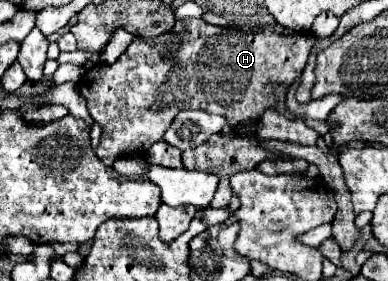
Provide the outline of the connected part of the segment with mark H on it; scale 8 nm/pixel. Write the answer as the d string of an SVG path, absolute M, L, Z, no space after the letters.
M201 18L177 20L169 32L157 38L133 38L129 50L125 50L115 64L95 64L79 80L79 92L87 100L89 114L103 130L97 156L103 160L103 164L111 166L113 160L123 154L143 154L151 144L163 140L163 134L181 110L205 110L211 114L219 114L227 118L233 128L239 122L261 118L261 114L269 106L277 106L277 110L289 118L285 106L279 106L275 102L273 88L277 84L289 86L303 72L315 40L317 38L313 34L293 32L289 28L281 28L279 24L267 26L257 34L245 34L207 24Z

